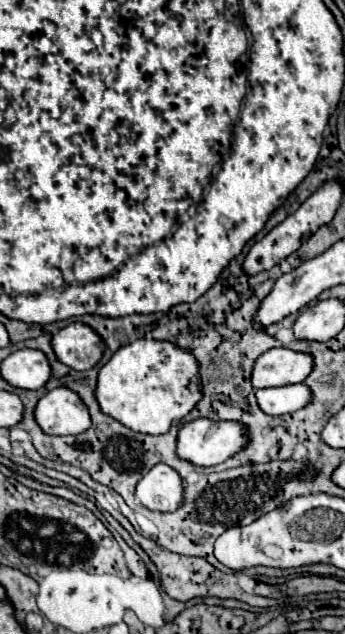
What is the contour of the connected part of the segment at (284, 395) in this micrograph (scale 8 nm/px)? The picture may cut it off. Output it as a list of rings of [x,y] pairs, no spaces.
[[[306,383],[274,387],[274,389],[258,389],[256,391],[258,405],[268,415],[284,415],[296,409],[302,409],[312,403],[312,389]]]

